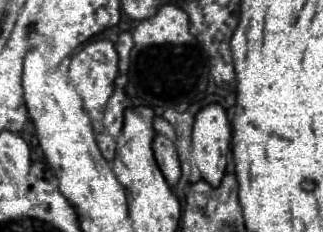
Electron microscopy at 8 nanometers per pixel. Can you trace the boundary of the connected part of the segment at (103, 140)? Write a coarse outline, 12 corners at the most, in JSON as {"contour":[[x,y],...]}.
{"contour":[[98,133],[96,141],[104,159],[112,161],[116,141],[106,133]]}

